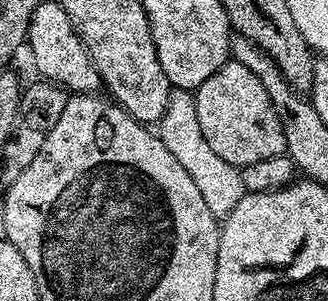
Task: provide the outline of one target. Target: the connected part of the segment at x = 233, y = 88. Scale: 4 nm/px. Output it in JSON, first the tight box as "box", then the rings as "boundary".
{"box":[194,60,287,168],"boundary":[[[229,60],[205,84],[201,84],[194,91],[195,107],[197,108],[197,120],[201,124],[201,132],[205,132],[205,140],[209,140],[209,148],[221,156],[229,164],[237,168],[257,164],[257,160],[269,160],[269,156],[277,156],[287,149],[285,144],[285,132],[281,128],[281,120],[269,100],[269,92],[265,92],[265,84],[245,68],[245,64]]]}

